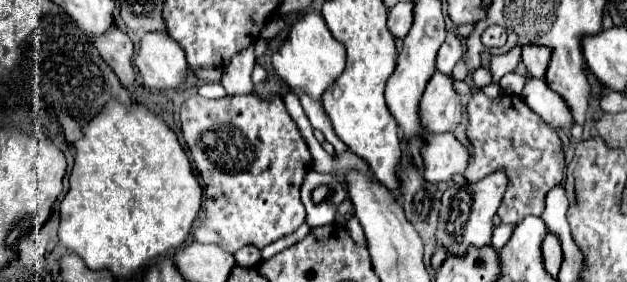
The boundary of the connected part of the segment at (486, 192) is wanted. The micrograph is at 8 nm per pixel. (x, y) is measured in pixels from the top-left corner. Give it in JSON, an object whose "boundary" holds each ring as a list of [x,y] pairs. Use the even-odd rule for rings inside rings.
{"boundary":[[[493,172],[467,188],[471,192],[471,216],[461,230],[463,240],[447,238],[447,234],[441,234],[441,228],[435,234],[437,246],[443,246],[449,256],[465,256],[469,248],[485,248],[491,244],[493,216],[501,206],[501,196],[507,188],[507,178],[503,172]]]}

